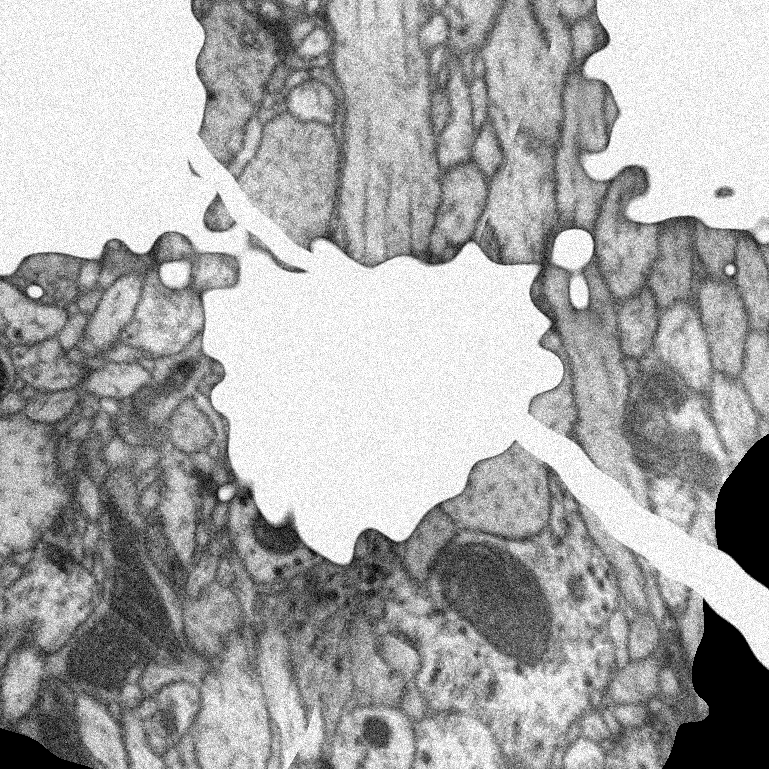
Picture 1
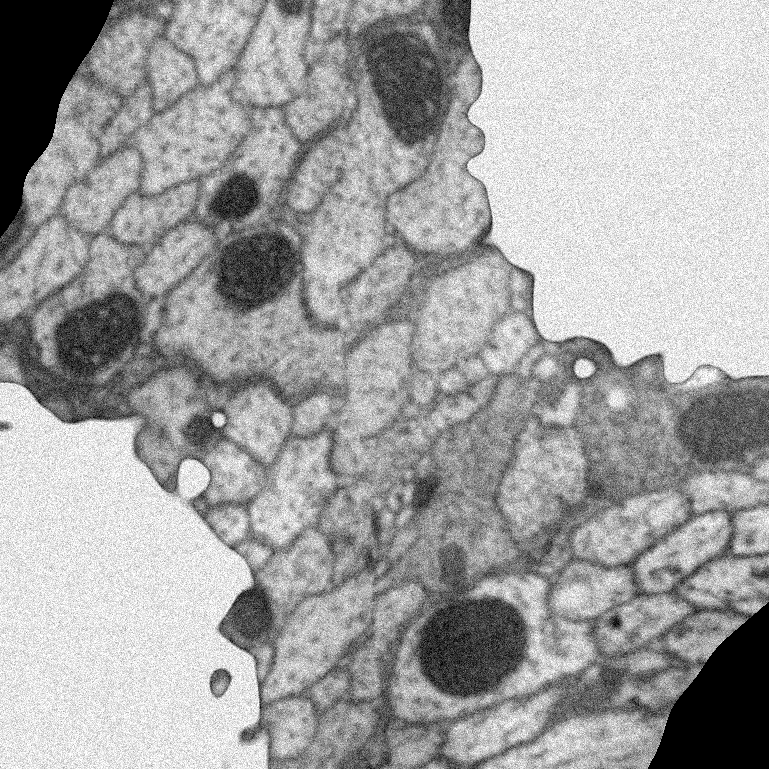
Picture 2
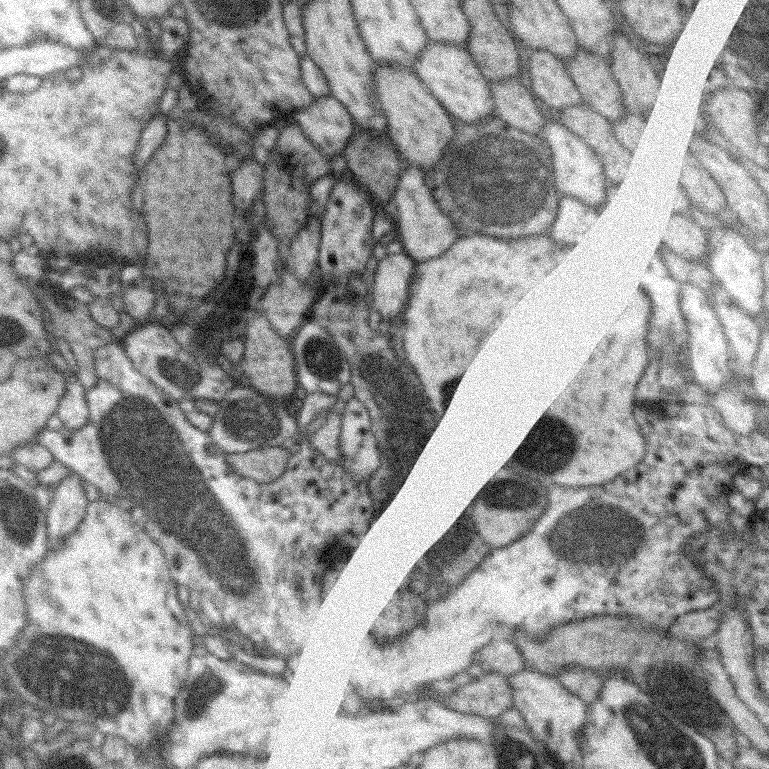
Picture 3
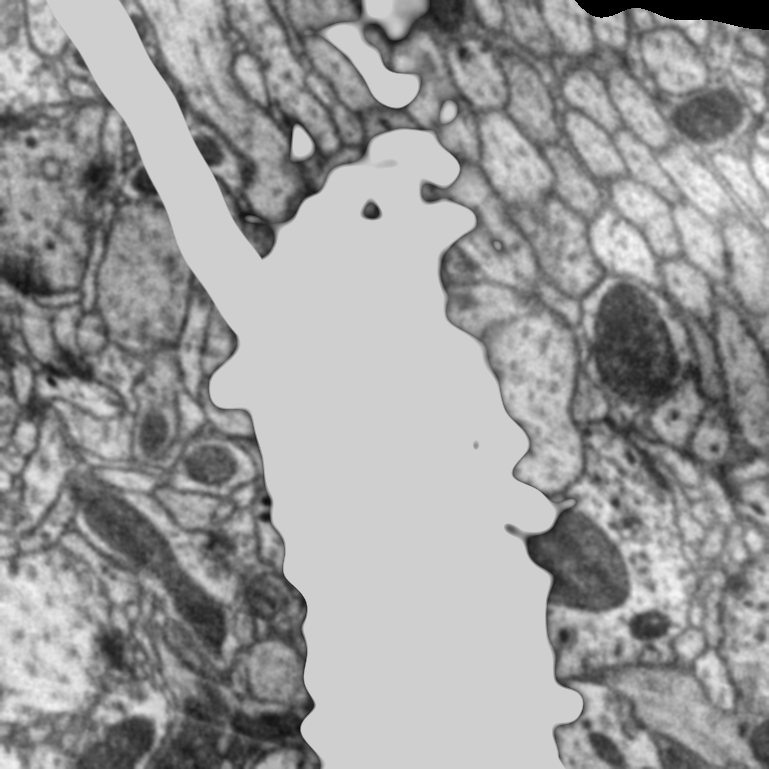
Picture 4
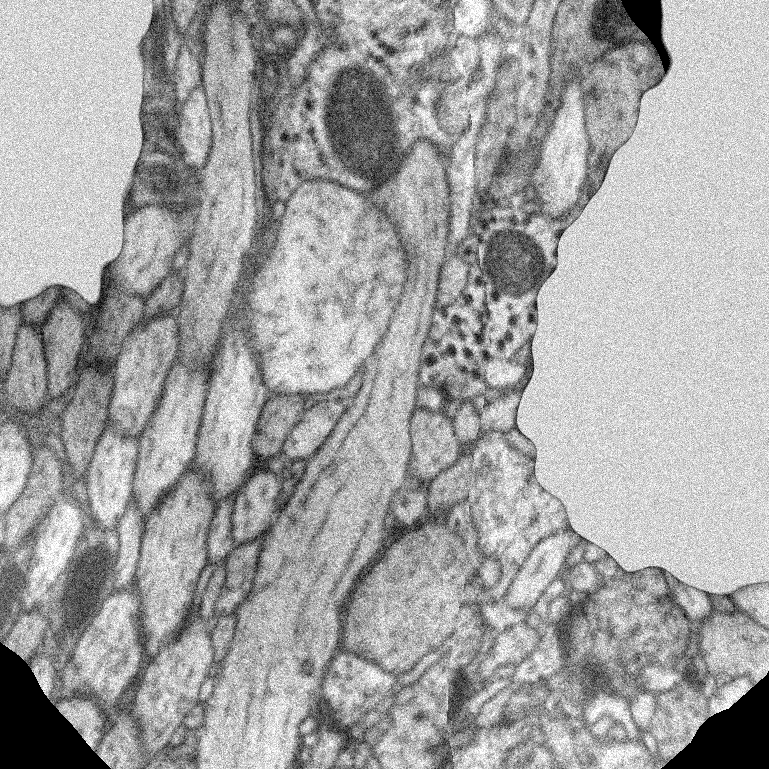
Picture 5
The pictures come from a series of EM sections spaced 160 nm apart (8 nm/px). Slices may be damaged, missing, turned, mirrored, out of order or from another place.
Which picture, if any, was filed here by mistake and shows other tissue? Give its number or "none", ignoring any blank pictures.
2

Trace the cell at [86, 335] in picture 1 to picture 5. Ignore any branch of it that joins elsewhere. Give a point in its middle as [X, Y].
[546, 559]

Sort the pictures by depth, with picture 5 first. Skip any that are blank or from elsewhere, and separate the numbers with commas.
5, 1, 4, 3

